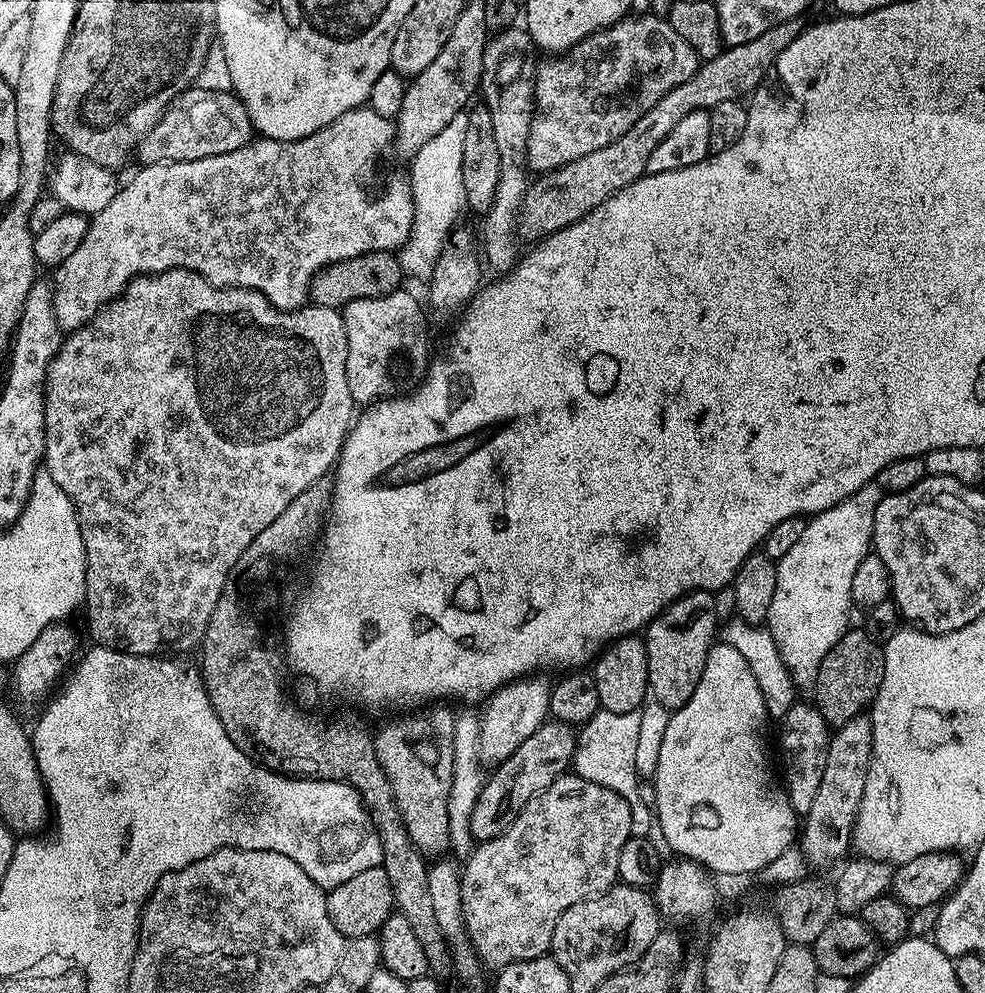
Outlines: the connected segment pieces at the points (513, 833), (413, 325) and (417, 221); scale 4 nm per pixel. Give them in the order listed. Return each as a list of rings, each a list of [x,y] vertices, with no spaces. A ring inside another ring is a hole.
[[[575,774],[559,776],[546,790],[542,790],[537,796],[530,798],[530,802],[526,802],[526,806],[516,815],[512,825],[502,835],[494,837],[493,840],[485,840],[479,846],[473,847],[472,855],[467,857],[465,863],[468,865],[463,865],[462,868],[460,881],[462,882],[462,910],[464,911],[466,936],[481,961],[487,967],[489,964],[492,970],[499,970],[505,968],[507,964],[533,960],[545,955],[552,947],[554,926],[558,926],[558,918],[562,918],[562,914],[566,914],[566,910],[570,910],[570,906],[586,900],[590,896],[598,896],[602,892],[607,892],[617,883],[618,857],[622,854],[622,846],[631,835],[630,806],[614,790],[596,785],[584,777]]]
[[[397,290],[385,296],[379,296],[378,298],[358,298],[354,302],[347,304],[342,310],[344,322],[346,324],[346,342],[348,343],[348,353],[346,354],[346,378],[350,386],[350,394],[357,405],[367,406],[369,404],[375,404],[377,400],[386,400],[415,389],[418,381],[425,375],[426,369],[430,363],[430,355],[428,356],[428,324],[424,321],[424,308],[410,293],[404,291],[405,290]]]
[[[459,113],[448,126],[420,147],[410,161],[408,181],[411,186],[412,224],[411,234],[398,252],[400,268],[405,275],[426,282],[431,279],[441,250],[447,243],[462,212],[467,209],[462,181],[463,139],[466,138],[465,113]]]

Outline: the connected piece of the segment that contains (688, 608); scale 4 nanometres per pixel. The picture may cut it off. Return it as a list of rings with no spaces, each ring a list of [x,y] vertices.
[[[687,592],[663,608],[643,633],[648,659],[648,691],[651,699],[670,710],[686,706],[690,694],[694,694],[698,686],[698,678],[702,678],[706,654],[718,636],[716,599],[710,592]]]

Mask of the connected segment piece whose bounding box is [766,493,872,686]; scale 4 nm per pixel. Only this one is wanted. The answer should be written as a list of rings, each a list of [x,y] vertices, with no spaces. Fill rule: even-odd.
[[[855,493],[838,506],[817,512],[811,517],[806,530],[802,530],[802,538],[792,549],[786,550],[786,554],[778,561],[774,602],[770,602],[766,629],[773,636],[778,654],[796,686],[811,685],[815,681],[818,666],[822,666],[822,658],[830,654],[832,647],[849,631],[848,608],[853,607],[850,582],[854,582],[854,570],[858,570],[858,562],[869,555],[871,548],[872,534],[860,534],[860,495]]]

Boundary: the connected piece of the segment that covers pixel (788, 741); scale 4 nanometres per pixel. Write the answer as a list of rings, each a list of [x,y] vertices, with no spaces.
[[[796,702],[792,708],[786,711],[778,726],[780,726],[780,756],[784,759],[784,776],[782,772],[784,790],[788,793],[790,806],[796,813],[807,814],[810,805],[814,803],[815,796],[818,795],[818,785],[822,782],[822,774],[826,770],[830,725],[822,718],[822,714],[816,709],[815,703],[801,704],[801,702]]]

